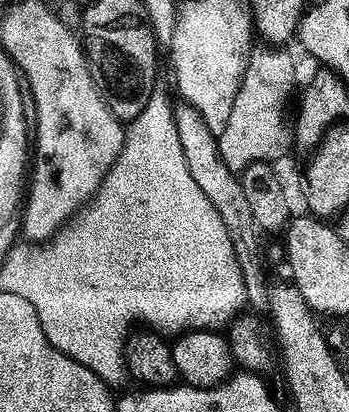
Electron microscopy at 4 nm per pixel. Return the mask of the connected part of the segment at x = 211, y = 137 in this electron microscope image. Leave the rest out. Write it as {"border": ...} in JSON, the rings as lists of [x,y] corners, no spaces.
{"border":[[[186,103],[176,104],[175,122],[177,135],[181,138],[181,151],[185,151],[185,163],[189,163],[189,175],[193,175],[197,187],[205,191],[209,203],[217,207],[217,215],[221,215],[221,223],[225,223],[225,231],[229,231],[229,243],[233,243],[237,267],[241,267],[241,279],[245,283],[247,305],[256,314],[266,314],[271,308],[272,282],[267,281],[267,261],[263,258],[261,230],[254,221],[252,208],[249,207],[248,196],[242,190],[240,178],[219,157],[217,135],[207,129],[207,125],[193,106]]]}

